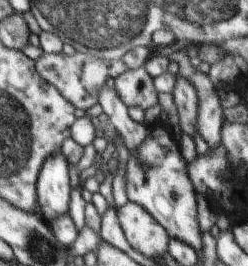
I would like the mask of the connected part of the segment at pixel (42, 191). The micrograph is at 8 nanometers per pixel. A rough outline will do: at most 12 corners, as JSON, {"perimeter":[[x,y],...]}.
{"perimeter":[[47,156],[37,176],[44,220],[68,214],[68,162]]}

